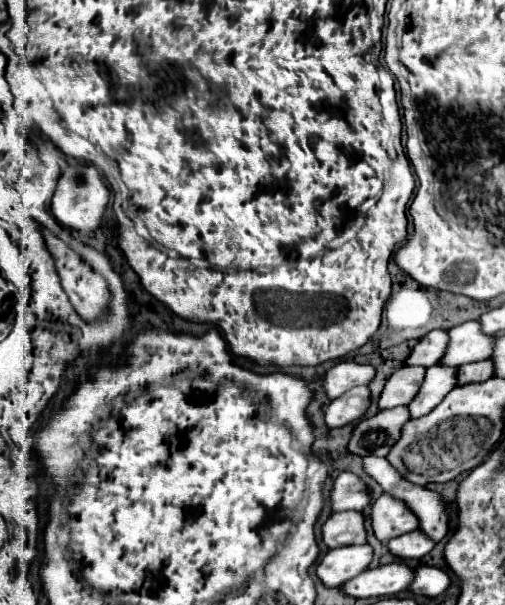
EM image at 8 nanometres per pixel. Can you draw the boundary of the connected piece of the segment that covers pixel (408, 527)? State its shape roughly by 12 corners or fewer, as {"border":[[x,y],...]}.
{"border":[[380,495],[372,503],[370,523],[376,539],[418,529],[410,509]]}

